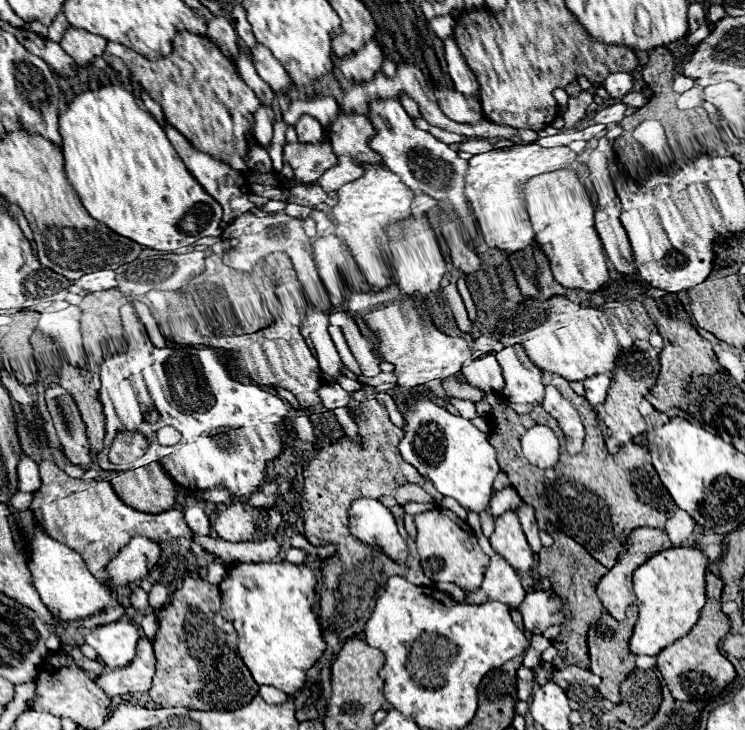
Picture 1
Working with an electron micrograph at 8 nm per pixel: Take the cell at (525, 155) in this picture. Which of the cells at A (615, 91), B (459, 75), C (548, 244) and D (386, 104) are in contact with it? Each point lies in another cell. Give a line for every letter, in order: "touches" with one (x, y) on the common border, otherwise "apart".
A: apart
B: apart
C: touches (524, 200)
D: touches (467, 199)

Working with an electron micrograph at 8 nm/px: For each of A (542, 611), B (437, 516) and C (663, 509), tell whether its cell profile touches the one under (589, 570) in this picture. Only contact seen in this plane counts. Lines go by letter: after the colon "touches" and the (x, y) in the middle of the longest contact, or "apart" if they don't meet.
A: touches (563, 602)
B: apart
C: touches (580, 545)

